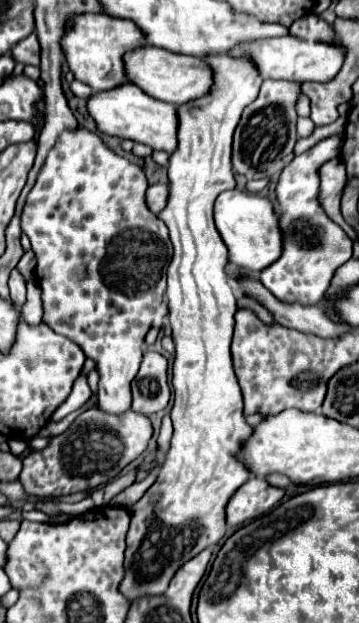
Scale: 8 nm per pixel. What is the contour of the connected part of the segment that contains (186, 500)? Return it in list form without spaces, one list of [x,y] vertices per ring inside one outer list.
[[[221,55],[221,57],[209,57],[205,59],[209,65],[213,65],[213,71],[215,71],[215,77],[217,77],[217,85],[213,89],[213,93],[201,97],[199,101],[189,101],[185,105],[179,105],[177,107],[177,113],[179,113],[179,147],[175,149],[175,153],[171,155],[169,159],[169,201],[167,201],[167,207],[157,215],[169,229],[169,237],[171,237],[171,243],[173,243],[173,261],[169,265],[169,279],[167,279],[167,301],[169,301],[169,321],[171,321],[171,329],[173,329],[173,341],[175,341],[175,363],[173,363],[173,391],[175,391],[175,405],[171,409],[171,419],[173,419],[173,439],[171,439],[171,447],[165,455],[165,461],[159,469],[159,475],[157,475],[157,481],[145,491],[145,495],[129,509],[131,513],[131,529],[127,533],[127,551],[125,551],[125,581],[121,583],[121,593],[125,593],[129,597],[129,601],[137,599],[137,597],[143,597],[143,595],[161,595],[165,593],[171,577],[175,575],[175,571],[185,563],[189,561],[191,557],[195,557],[197,553],[201,553],[203,549],[215,545],[221,541],[221,537],[225,535],[227,531],[227,523],[225,523],[225,507],[229,503],[229,499],[235,495],[235,491],[249,481],[251,477],[251,471],[249,467],[237,457],[237,453],[241,451],[241,447],[245,445],[245,441],[253,435],[253,427],[245,421],[245,415],[243,415],[243,399],[241,399],[241,389],[239,389],[239,383],[237,383],[237,377],[235,377],[235,371],[233,371],[233,361],[231,361],[231,351],[229,351],[229,345],[231,345],[231,335],[233,335],[233,315],[237,311],[237,297],[233,293],[233,287],[229,283],[229,277],[225,273],[225,267],[229,263],[227,259],[227,245],[223,243],[219,231],[215,229],[215,223],[213,223],[213,201],[215,197],[221,193],[221,191],[227,191],[227,189],[235,189],[235,175],[233,175],[233,169],[231,169],[231,139],[233,139],[233,131],[239,123],[239,117],[241,117],[241,111],[245,109],[245,105],[249,105],[257,93],[259,93],[259,87],[263,83],[263,77],[261,73],[257,73],[257,65],[253,65],[253,61],[249,57],[229,57],[229,55]]]

